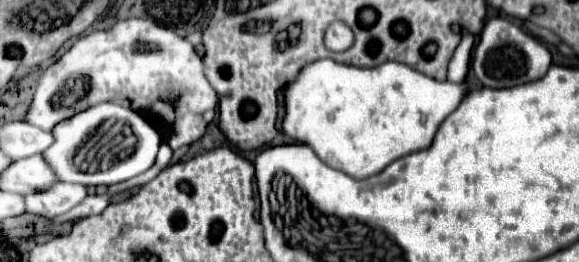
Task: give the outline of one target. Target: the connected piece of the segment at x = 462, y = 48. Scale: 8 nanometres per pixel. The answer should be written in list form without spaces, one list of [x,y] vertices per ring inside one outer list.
[[[461,31],[461,45],[457,45],[453,59],[449,63],[449,73],[447,81],[451,83],[463,83],[465,75],[469,71],[469,61],[471,61],[471,49],[473,49],[473,35],[469,31]]]

